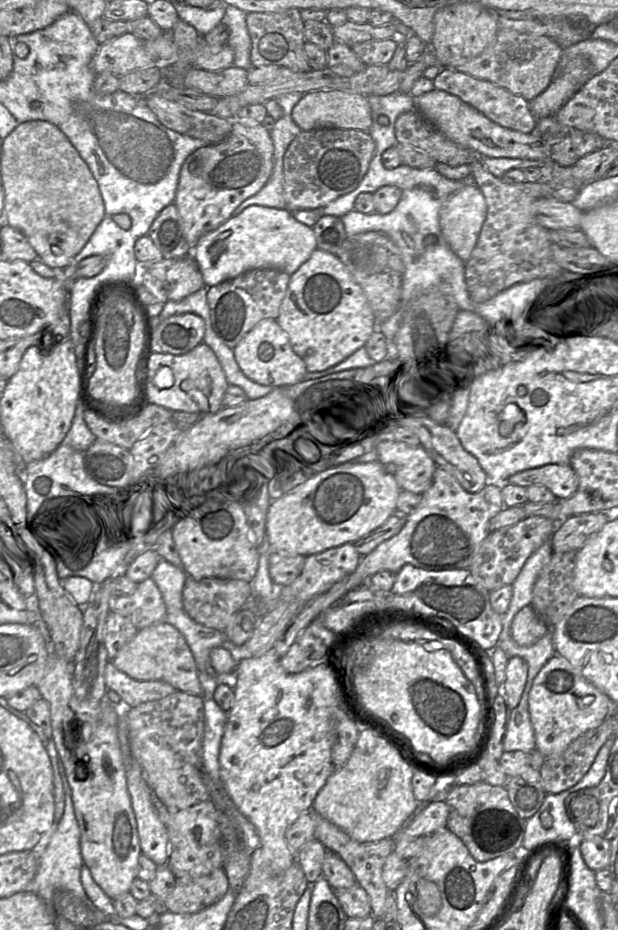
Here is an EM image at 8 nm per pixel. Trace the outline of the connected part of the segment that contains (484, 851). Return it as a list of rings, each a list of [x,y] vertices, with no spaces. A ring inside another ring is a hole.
[[[484,781],[473,785],[455,785],[445,799],[449,808],[446,827],[458,836],[478,862],[513,854],[521,847],[525,822],[513,807],[505,786],[492,786]]]

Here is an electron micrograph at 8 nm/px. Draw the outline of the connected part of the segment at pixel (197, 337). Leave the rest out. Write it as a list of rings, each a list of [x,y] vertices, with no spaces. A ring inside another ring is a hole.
[[[193,313],[175,315],[162,320],[154,329],[156,352],[183,355],[203,342],[205,324]]]

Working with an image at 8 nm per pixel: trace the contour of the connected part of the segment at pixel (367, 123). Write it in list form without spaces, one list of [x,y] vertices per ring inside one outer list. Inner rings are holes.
[[[317,90],[305,93],[293,108],[291,116],[302,131],[341,128],[357,129],[368,133],[372,125],[367,96],[342,90]]]

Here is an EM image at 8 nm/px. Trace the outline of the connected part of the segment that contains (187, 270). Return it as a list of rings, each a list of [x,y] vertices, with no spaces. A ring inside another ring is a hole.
[[[165,256],[151,263],[148,271],[162,283],[170,301],[181,301],[206,287],[195,259],[189,256],[179,259]]]

